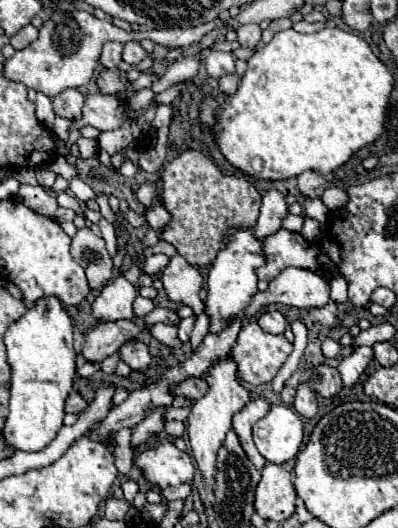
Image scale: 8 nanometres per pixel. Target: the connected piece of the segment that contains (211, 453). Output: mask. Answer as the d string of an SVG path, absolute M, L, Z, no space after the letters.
M233 358L227 360L219 360L217 364L213 364L207 374L205 380L209 384L209 390L203 398L193 402L191 414L187 418L187 434L189 434L189 444L191 444L191 452L193 458L197 462L197 468L201 470L203 482L209 488L209 492L215 490L215 474L217 474L217 450L225 440L227 430L231 428L231 418L235 412L239 412L247 402L249 402L249 390L243 388L237 380L237 362Z

